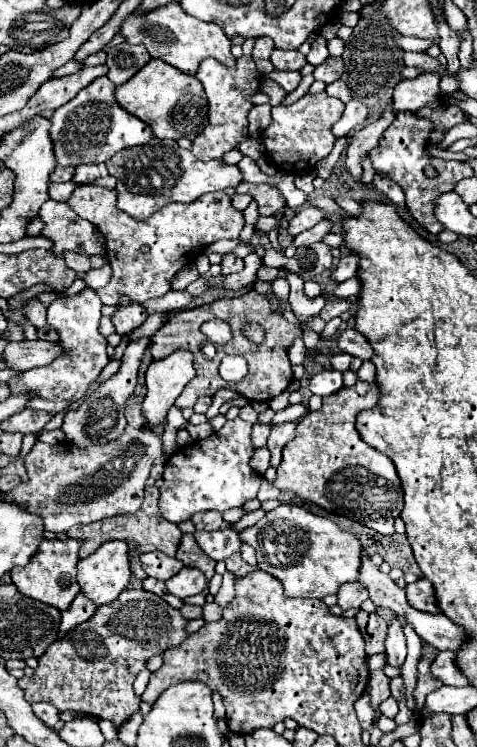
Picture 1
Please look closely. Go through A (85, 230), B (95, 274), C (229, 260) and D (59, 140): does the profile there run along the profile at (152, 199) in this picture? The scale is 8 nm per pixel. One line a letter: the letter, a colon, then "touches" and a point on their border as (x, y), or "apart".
A: apart
B: apart
C: apart
D: touches (128, 147)

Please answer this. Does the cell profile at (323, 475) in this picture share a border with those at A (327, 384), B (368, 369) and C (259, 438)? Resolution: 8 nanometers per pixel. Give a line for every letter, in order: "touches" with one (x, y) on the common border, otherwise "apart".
A: touches (334, 392)
B: touches (365, 381)
C: apart

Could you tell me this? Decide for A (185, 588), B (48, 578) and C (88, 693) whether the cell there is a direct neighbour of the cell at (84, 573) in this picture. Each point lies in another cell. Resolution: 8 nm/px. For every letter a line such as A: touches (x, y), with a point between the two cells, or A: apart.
A: apart
B: touches (76, 575)
C: touches (113, 599)

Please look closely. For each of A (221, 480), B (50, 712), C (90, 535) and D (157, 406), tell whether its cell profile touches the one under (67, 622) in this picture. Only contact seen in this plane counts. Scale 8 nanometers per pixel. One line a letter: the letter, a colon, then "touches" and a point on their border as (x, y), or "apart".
A: apart
B: apart
C: apart
D: apart

